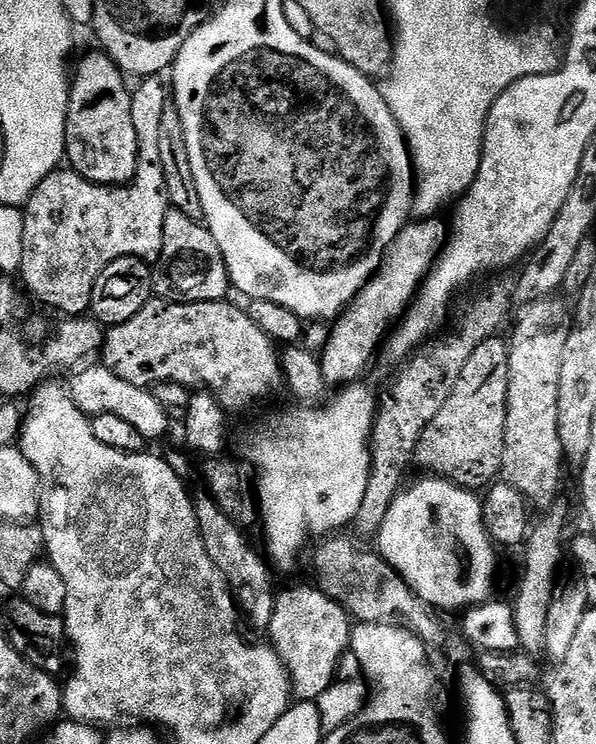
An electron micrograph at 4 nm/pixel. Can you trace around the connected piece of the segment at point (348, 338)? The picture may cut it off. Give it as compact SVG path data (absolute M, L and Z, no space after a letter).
M416 218L401 230L380 268L373 272L371 280L353 298L348 307L331 325L332 333L319 353L322 374L329 386L344 386L359 372L364 372L378 356L390 329L412 307L416 293L420 291L428 273L436 266L436 260L450 239L450 228L440 218Z

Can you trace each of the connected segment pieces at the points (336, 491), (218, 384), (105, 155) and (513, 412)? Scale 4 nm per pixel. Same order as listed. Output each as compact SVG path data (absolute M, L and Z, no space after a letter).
M352 382L347 386L341 387L339 391L337 391L340 393L338 393L332 401L329 399L323 406L296 406L300 408L284 408L281 412L272 412L269 416L262 417L261 420L245 434L244 441L240 444L241 450L244 451L243 459L251 464L254 469L254 487L258 501L258 520L261 525L264 523L264 544L268 547L269 552L267 552L267 555L270 557L271 563L275 565L277 569L279 569L278 567L290 567L291 564L295 562L296 555L307 546L308 539L310 539L311 536L324 538L329 534L335 533L337 530L344 530L344 527L347 529L358 514L359 506L362 504L362 498L366 495L366 486L371 474L372 450L370 441L372 439L372 425L376 418L378 396L376 392L372 393L366 385L356 383L360 382Z
M153 298L134 318L125 324L116 324L107 329L100 356L103 367L130 385L150 388L167 382L182 384L189 390L206 386L228 414L244 412L259 400L275 394L284 384L284 365L276 341L269 338L243 307L228 304L224 300L201 304L174 304Z
M95 50L96 52L88 52L80 60L80 65L75 65L74 75L70 80L70 91L68 94L68 117L66 118L66 142L64 143L64 155L71 171L77 172L82 178L86 178L95 184L110 184L113 186L125 186L131 184L135 177L135 168L138 166L138 134L134 134L134 118L130 115L130 106L132 105L132 93L129 85L124 85L126 81L125 73L120 71L119 66L109 58L107 52L103 50Z
M550 295L545 296L542 299L536 299L523 303L514 326L514 332L509 337L509 354L508 361L510 362L510 390L507 396L507 416L506 416L506 438L504 439L503 446L503 462L501 464L501 479L506 480L506 484L509 487L516 488L522 495L523 499L529 500L536 506L540 507L540 510L546 510L557 501L558 494L558 482L560 480L560 474L562 472L562 466L565 465L564 451L561 446L561 438L558 437L558 424L560 416L560 402L558 400L558 381L561 373L562 366L562 353L563 347L566 346L566 339L569 337L569 331L572 329L572 312L568 303L567 304L560 299L562 297Z

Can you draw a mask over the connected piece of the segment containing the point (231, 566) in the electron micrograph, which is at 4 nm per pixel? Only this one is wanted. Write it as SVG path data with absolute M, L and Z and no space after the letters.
M197 495L194 503L200 537L206 546L206 554L210 554L210 558L214 558L214 566L218 566L218 570L222 570L226 582L232 587L232 595L236 597L239 611L243 615L245 612L252 619L254 627L260 628L260 630L267 629L272 617L272 607L276 605L276 596L274 591L272 592L273 569L270 567L269 561L263 555L260 557L248 545L248 540L244 537L247 535L242 531L240 525L230 518L226 518L226 514L222 514L222 510L213 502L211 496Z

